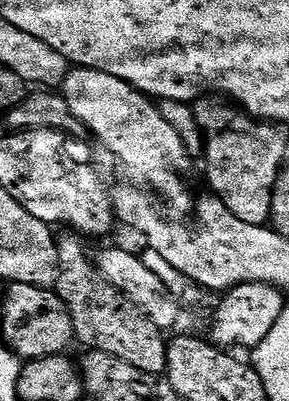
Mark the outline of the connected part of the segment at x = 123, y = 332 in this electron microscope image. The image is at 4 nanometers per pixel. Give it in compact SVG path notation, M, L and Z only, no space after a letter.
M60 236L57 241L59 246L59 254L57 255L59 270L53 288L55 294L61 299L61 303L65 303L65 307L73 319L75 341L78 344L87 345L83 347L93 347L105 355L113 355L113 359L121 359L121 363L129 363L129 367L137 367L137 371L145 371L154 377L166 374L169 341L164 330L159 329L157 323L153 323L153 319L149 319L149 315L145 315L145 311L138 309L124 293L117 291L117 287L113 287L103 278L92 254L91 257L87 254L87 249L83 246L85 241L82 236L67 236L71 237Z

